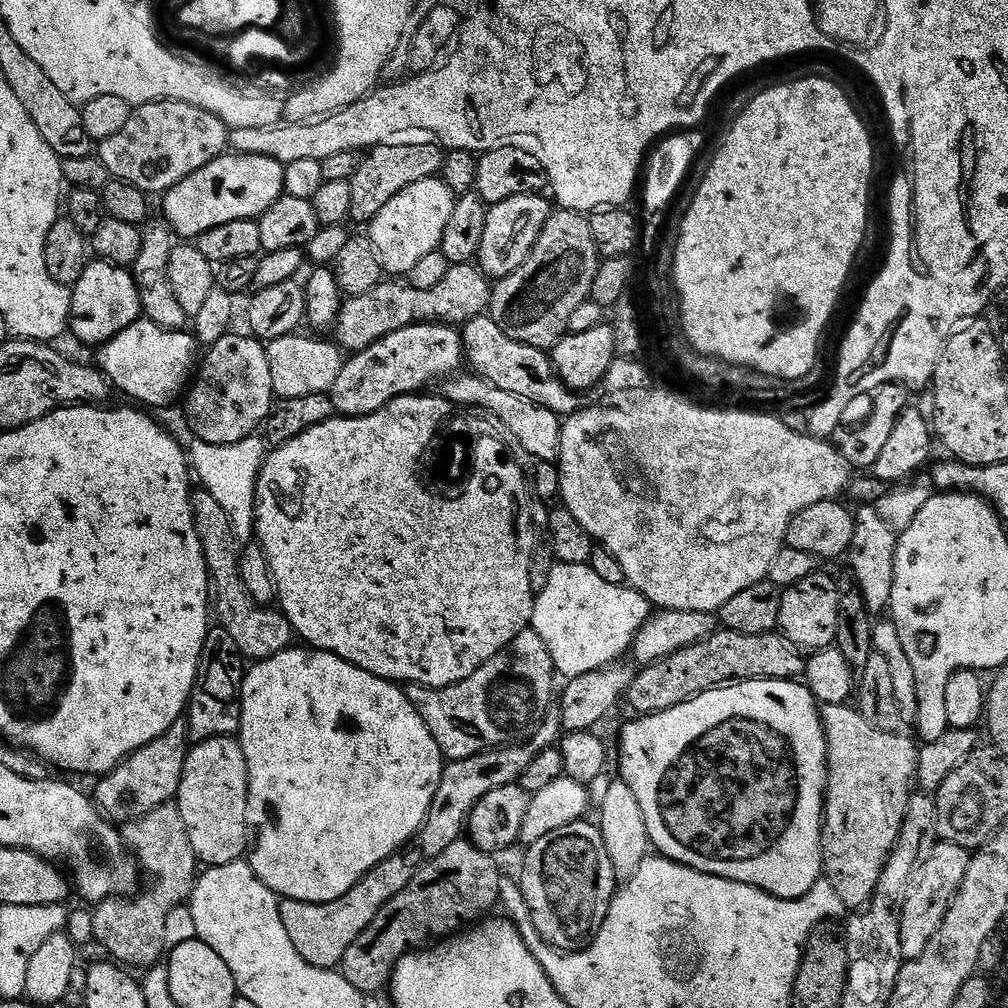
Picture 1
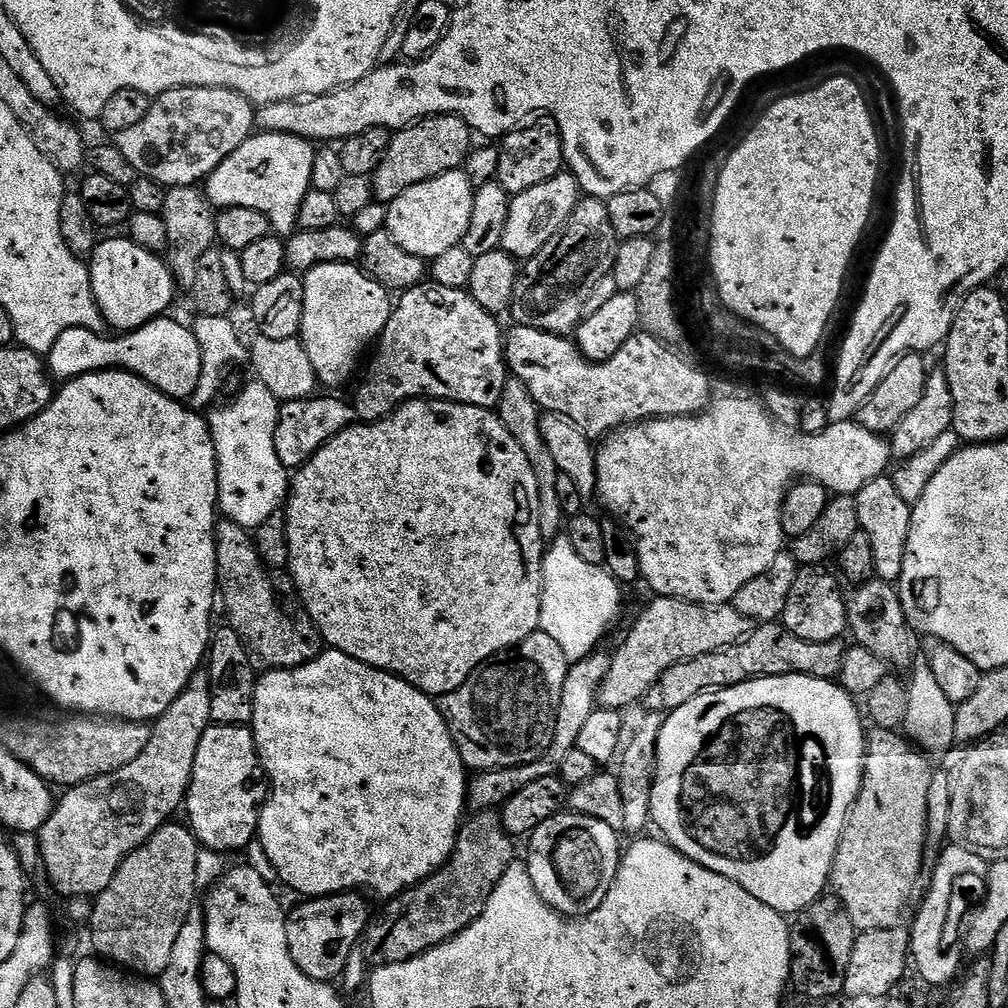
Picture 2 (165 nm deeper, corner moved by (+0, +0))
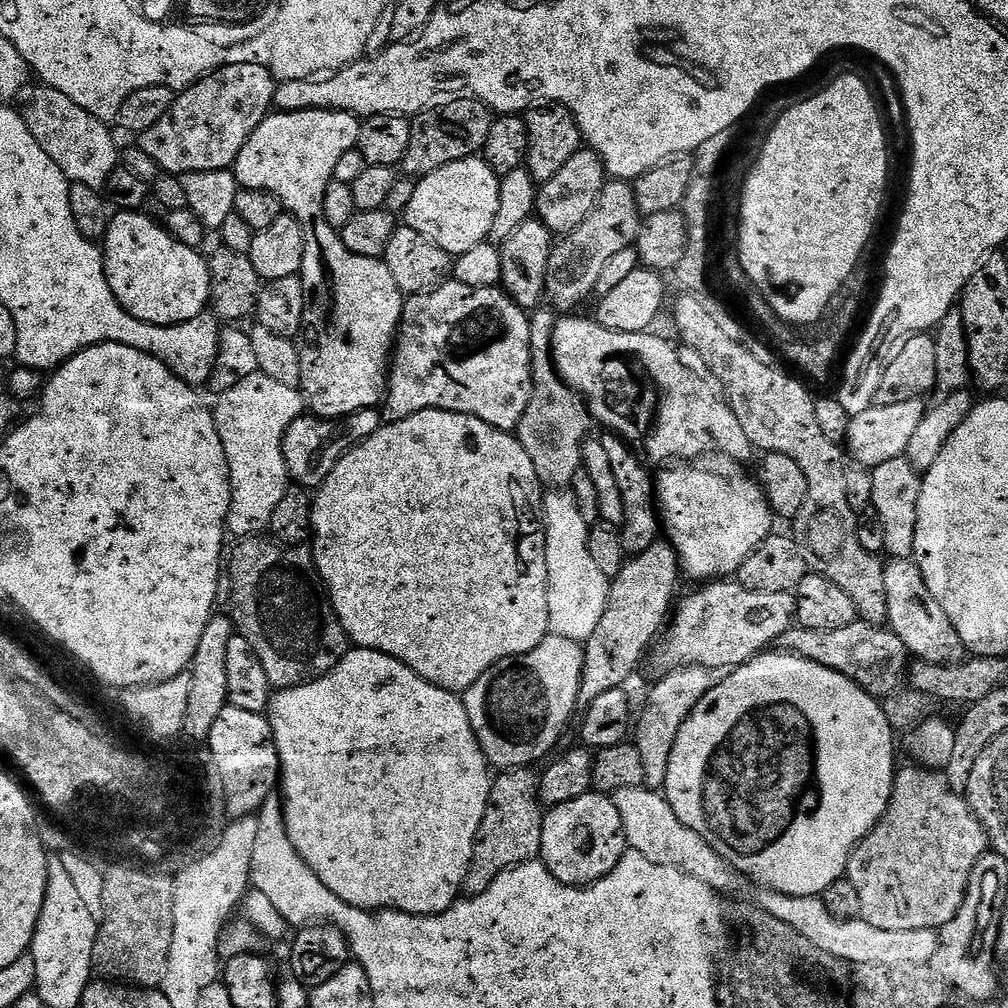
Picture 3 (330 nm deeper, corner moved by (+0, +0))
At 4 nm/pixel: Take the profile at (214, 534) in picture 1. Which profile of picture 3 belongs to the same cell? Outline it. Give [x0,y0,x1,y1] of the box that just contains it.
[226,538,350,689]

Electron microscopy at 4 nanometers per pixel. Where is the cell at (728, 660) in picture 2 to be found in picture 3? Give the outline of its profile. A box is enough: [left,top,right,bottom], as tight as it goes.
[778,618,910,698]

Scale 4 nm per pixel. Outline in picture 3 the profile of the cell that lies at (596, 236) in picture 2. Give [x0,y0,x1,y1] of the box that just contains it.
[545,178,642,310]

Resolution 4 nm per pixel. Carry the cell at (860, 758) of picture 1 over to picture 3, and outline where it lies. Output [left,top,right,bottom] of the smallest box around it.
[846,767,990,930]

